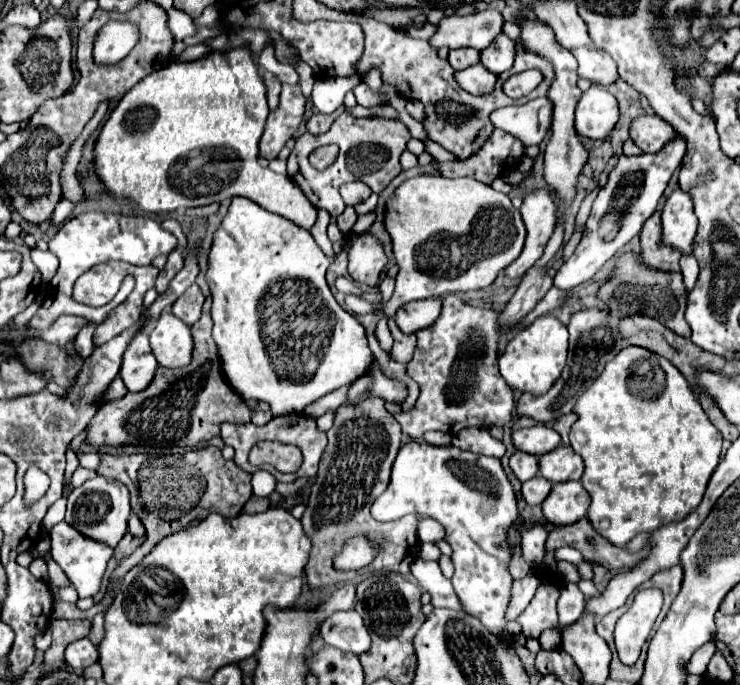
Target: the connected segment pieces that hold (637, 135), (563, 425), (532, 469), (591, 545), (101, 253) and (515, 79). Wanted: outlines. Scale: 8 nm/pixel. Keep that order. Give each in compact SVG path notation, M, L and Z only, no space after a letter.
M656 114L640 116L630 126L630 138L642 152L658 152L676 136L676 130Z
M566 414L566 416L560 416L558 420L554 420L550 424L550 428L554 428L560 436L562 436L562 444L566 446L568 444L568 432L570 432L570 426L576 422L576 414Z
M514 452L510 456L510 468L520 482L526 482L538 474L538 458L526 452Z
M586 516L576 524L554 528L546 540L546 548L548 546L550 550L562 546L576 548L578 552L582 552L588 564L600 564L608 570L630 570L646 558L646 552L650 552L648 546L644 546L640 552L628 552L626 548L610 544L604 536L598 536L598 532L594 532Z
M86 212L76 218L70 218L48 242L48 250L58 256L60 266L58 266L56 276L50 282L46 300L42 302L42 306L38 308L38 312L28 322L26 328L46 330L46 328L50 328L50 324L54 324L54 318L58 318L62 314L74 314L74 316L82 316L94 324L102 324L102 320L106 320L106 316L120 302L124 302L128 298L128 294L134 288L134 278L126 276L126 280L122 282L118 294L114 296L114 300L110 304L106 304L102 308L90 308L90 306L84 306L84 304L78 304L72 300L72 284L76 282L80 272L86 272L92 266L106 262L106 260L122 260L122 262L128 262L134 266L150 266L156 256L172 252L176 244L178 244L176 236L162 230L154 218L122 216L122 214L108 214L108 212Z
M526 70L520 74L512 74L506 82L504 82L504 92L510 98L522 98L526 94L530 94L540 82L544 80L544 76L540 74L540 70Z

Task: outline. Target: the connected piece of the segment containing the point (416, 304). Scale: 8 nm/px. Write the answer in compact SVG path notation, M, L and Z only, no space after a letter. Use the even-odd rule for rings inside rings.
M440 298L414 300L414 302L404 304L402 308L398 308L396 324L404 334L416 334L416 332L428 328L430 324L434 324L440 310L442 310L442 300Z

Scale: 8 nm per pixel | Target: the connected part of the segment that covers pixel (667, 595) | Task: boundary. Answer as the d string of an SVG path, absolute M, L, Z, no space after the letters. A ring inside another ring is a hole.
M674 566L674 568L668 568L668 570L656 572L656 576L650 580L650 586L662 590L662 594L664 594L664 606L662 606L660 616L658 616L658 622L662 622L666 618L672 600L680 592L680 582L682 582L682 568L680 566Z

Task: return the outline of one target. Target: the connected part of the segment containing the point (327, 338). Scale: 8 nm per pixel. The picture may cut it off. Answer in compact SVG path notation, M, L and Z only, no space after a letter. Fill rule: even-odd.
M242 196L232 198L228 214L214 232L208 254L206 282L212 294L212 336L218 344L222 370L230 386L244 400L254 398L268 402L274 416L302 412L324 394L352 384L358 380L358 376L364 376L372 364L374 356L362 324L342 306L338 306L326 284L324 276L334 260L336 256L328 258L308 230L292 220L266 212L262 206ZM304 248L308 248L308 256L314 256L312 260L308 258L306 264Z

